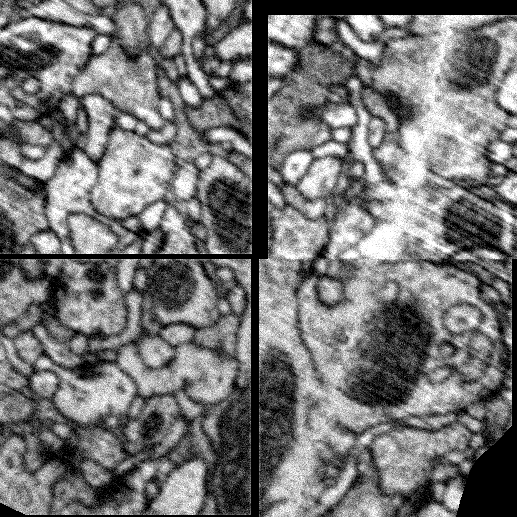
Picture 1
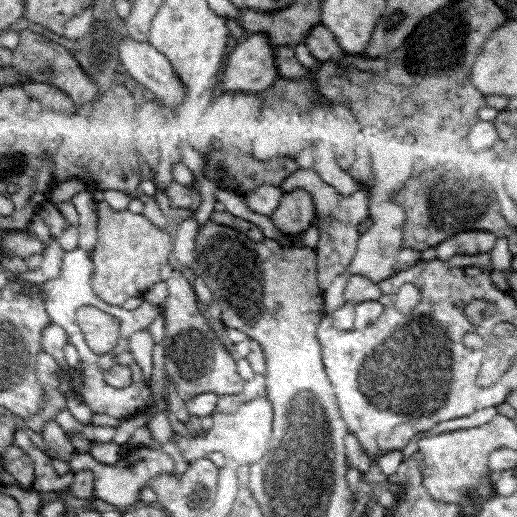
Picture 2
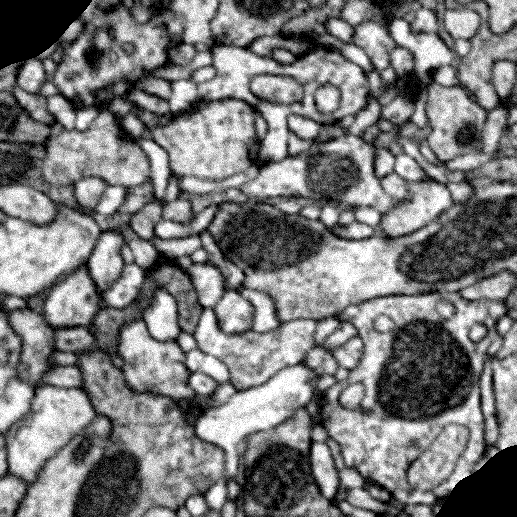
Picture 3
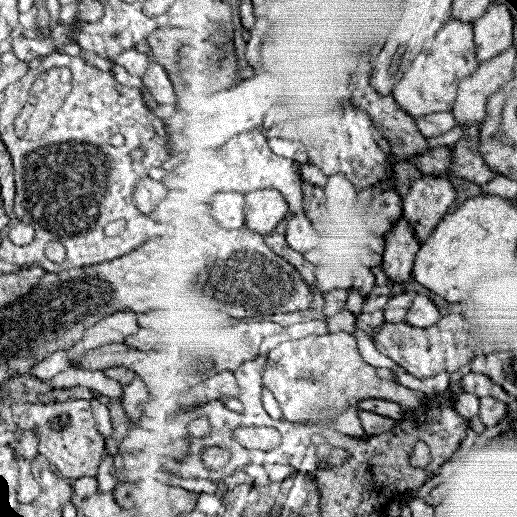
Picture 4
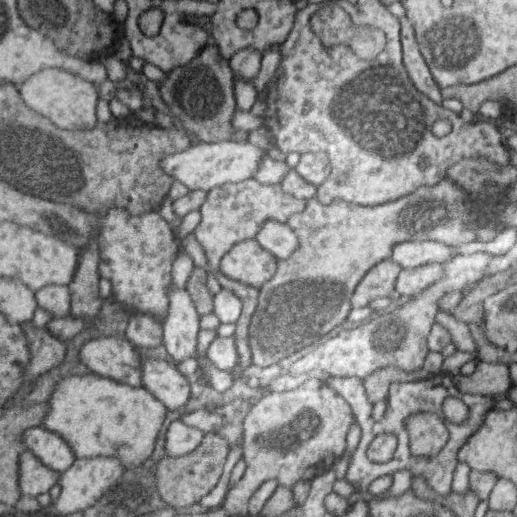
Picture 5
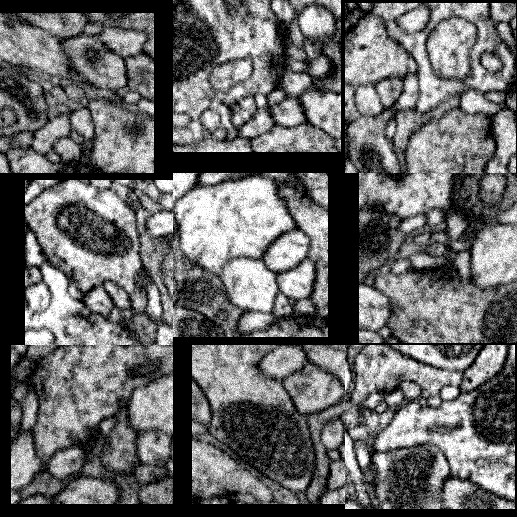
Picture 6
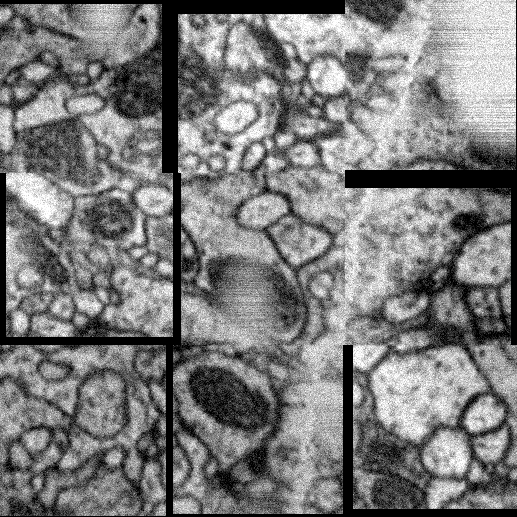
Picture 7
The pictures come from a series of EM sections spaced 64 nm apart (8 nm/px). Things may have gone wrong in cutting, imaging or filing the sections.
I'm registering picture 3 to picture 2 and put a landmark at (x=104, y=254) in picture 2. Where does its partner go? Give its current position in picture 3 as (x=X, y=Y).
(x=207, y=125)

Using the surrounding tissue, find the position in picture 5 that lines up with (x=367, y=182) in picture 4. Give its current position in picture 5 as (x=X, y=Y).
(x=143, y=300)

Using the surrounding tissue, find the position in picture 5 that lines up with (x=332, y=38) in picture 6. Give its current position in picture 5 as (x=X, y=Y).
(x=224, y=90)

